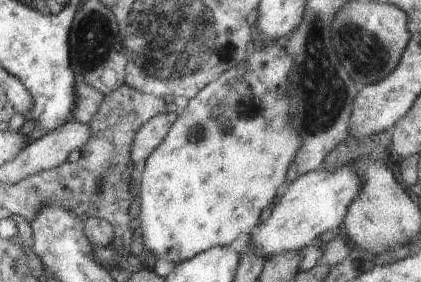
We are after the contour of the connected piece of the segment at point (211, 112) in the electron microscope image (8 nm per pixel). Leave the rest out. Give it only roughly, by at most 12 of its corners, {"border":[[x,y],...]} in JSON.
{"border":[[266,40],[178,112],[142,171],[142,243],[251,234],[302,147]]}

